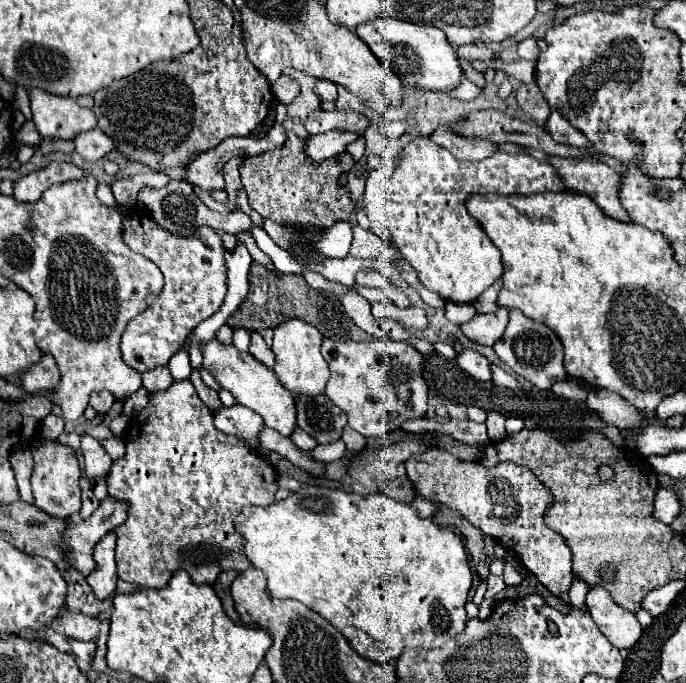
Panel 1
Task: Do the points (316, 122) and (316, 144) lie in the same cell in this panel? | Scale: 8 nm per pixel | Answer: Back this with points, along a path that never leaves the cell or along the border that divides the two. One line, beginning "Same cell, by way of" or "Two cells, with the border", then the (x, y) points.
Two cells, with the border (309, 135), (328, 133), (329, 131), (348, 131), (358, 133), (360, 136)

